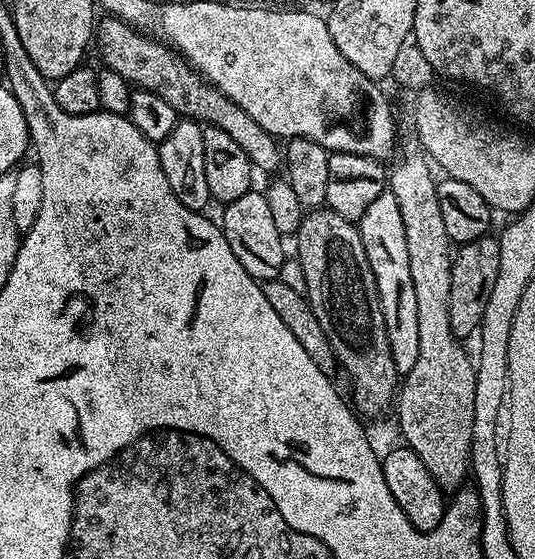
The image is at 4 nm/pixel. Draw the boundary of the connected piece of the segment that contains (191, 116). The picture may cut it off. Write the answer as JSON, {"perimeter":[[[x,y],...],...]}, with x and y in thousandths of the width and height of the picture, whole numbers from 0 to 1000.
{"perimeter":[[[207,29],[193,30],[179,47],[179,89],[191,95],[189,116],[209,129],[224,129],[232,143],[245,156],[277,165],[292,165],[299,179],[314,179],[321,193],[348,215],[361,215],[372,222],[419,229],[449,265],[464,279],[469,299],[482,304],[512,304],[529,295],[531,268],[521,249],[493,236],[449,186],[426,179],[419,165],[411,165],[393,147],[385,145],[346,104],[329,89],[318,88],[307,75],[269,61],[262,54],[249,54],[237,39]]]}

